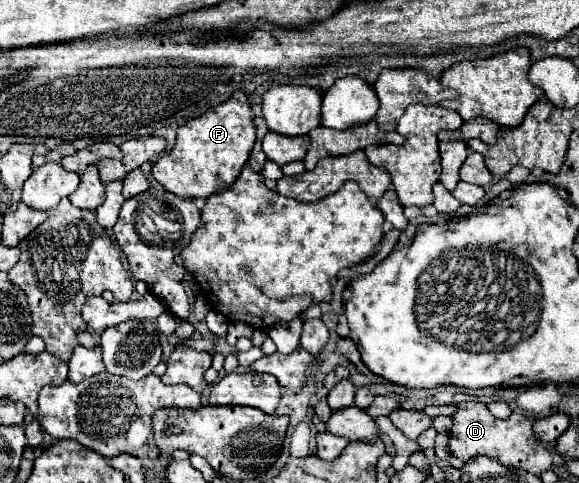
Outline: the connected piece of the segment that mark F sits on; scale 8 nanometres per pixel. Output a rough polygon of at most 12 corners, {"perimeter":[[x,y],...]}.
{"perimeter":[[236,90],[152,166],[180,198],[232,186],[256,142]]}

